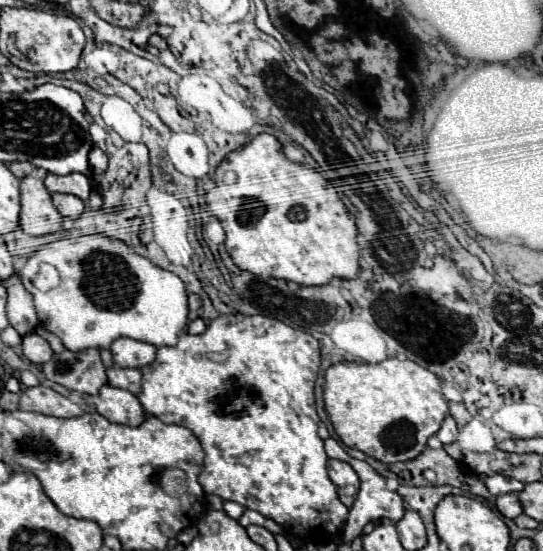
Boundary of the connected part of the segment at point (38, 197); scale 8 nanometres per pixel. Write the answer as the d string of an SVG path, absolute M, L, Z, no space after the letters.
M24 176L20 180L20 228L28 236L44 236L62 230L62 214L54 208L44 180Z

